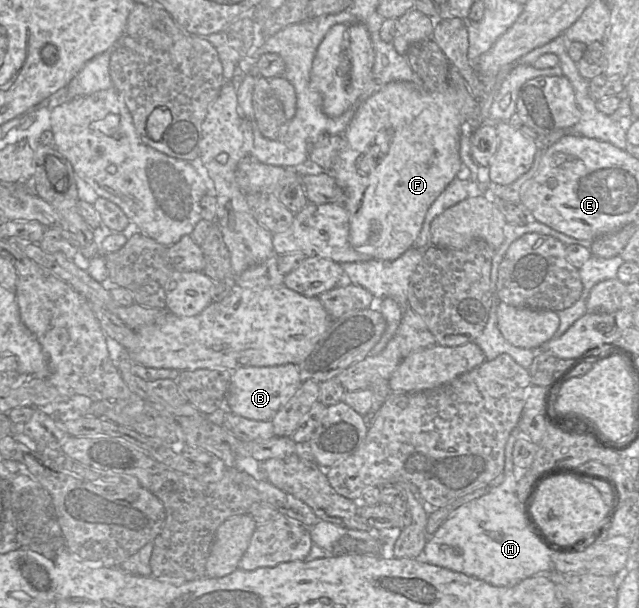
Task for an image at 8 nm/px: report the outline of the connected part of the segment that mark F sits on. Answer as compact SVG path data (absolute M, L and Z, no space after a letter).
M418 78L414 82L390 82L372 94L359 106L353 119L343 133L347 140L346 150L342 151L336 158L330 171L324 171L335 179L338 186L346 194L344 206L349 213L349 237L351 244L357 251L370 255L373 259L393 261L412 248L422 229L428 209L451 181L457 177L462 168L462 161L459 154L461 126L461 115L456 109L456 92L450 84L444 91L435 92L425 89L422 81Z

